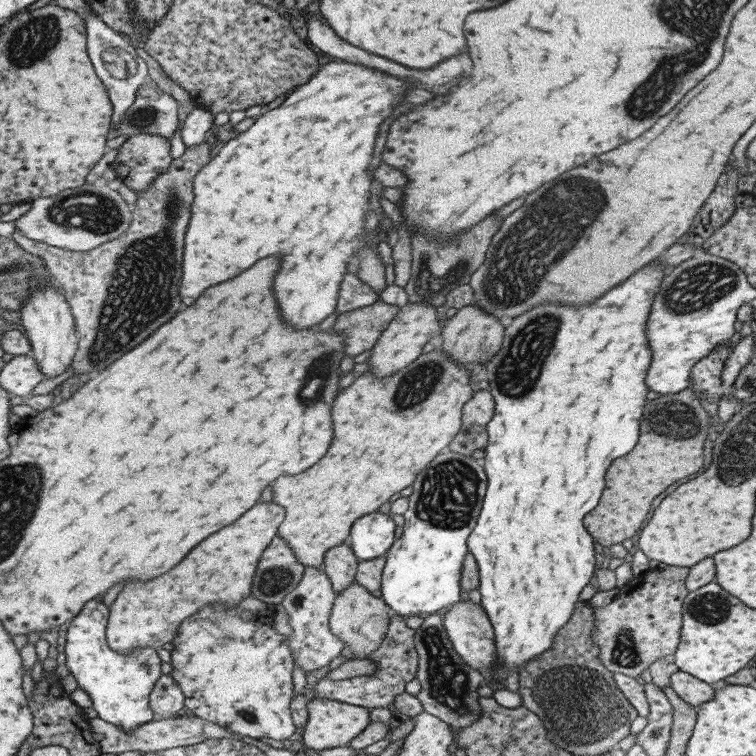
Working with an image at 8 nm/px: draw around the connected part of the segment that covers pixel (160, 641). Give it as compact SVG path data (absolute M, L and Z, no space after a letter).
M274 502L256 504L234 524L200 542L184 558L184 562L166 574L156 576L148 582L126 584L126 588L118 594L109 609L107 644L123 655L134 649L151 648L158 651L176 636L180 622L198 612L202 606L218 602L234 606L246 596L250 597L258 560L276 536L282 520L282 506Z

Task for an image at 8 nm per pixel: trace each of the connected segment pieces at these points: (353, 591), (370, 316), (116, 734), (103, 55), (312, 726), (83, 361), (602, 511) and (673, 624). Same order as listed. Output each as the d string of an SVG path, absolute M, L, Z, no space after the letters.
M354 580L335 596L329 628L330 632L349 648L351 658L367 658L367 654L376 650L384 642L391 616L391 608L384 599L370 594L358 581Z
M378 300L342 314L336 320L334 330L346 336L345 356L356 356L371 350L399 309L399 306Z
M196 715L176 716L168 719L158 719L138 725L133 731L125 731L117 726L106 722L100 718L90 719L92 731L94 734L99 734L104 737L99 742L99 748L102 753L118 754L120 752L128 752L128 750L140 750L140 752L154 753L160 750L171 749L180 746L191 746L200 744L206 740L220 740L220 738L230 738L230 740L241 740L242 735L235 734L227 728L222 728L213 722L204 720Z
M90 13L83 18L85 20L86 50L88 56L96 68L96 76L104 82L108 88L108 96L112 100L114 114L110 124L111 139L118 136L118 124L125 115L125 110L135 101L135 94L138 87L149 76L147 64L139 56L137 50L129 41L111 28L108 28L104 21L94 13Z
M312 698L307 704L308 718L303 728L304 744L317 752L327 748L348 746L352 738L362 734L371 722L369 709L327 698Z
M207 142L202 144L197 144L196 147L190 147L186 149L183 156L180 156L178 159L174 159L171 162L170 168L164 173L161 174L154 183L148 187L146 191L137 194L137 201L133 204L132 208L132 220L130 221L130 226L117 238L108 242L105 242L101 246L97 246L88 252L78 252L71 251L66 249L61 249L40 241L36 241L30 238L26 238L19 230L15 230L12 235L12 240L16 241L20 248L26 250L30 254L40 257L41 260L45 262L45 267L49 271L49 274L52 276L55 284L60 287L67 298L68 304L71 306L71 311L75 320L75 331L78 335L78 348L75 354L75 357L72 358L72 362L69 364L69 368L72 368L74 374L86 374L87 372L94 376L98 376L98 372L102 372L108 364L112 364L114 360L118 360L122 354L130 352L132 348L136 348L142 340L146 340L158 326L162 326L164 322L168 322L182 306L180 302L180 276L182 276L182 254L185 247L185 232L189 226L190 217L191 217L191 206L194 200L193 193L193 179L195 176L202 170L202 167L205 164L208 164L208 161L211 159L211 146Z
M690 386L675 394L660 395L652 402L648 400L648 404L644 408L644 418L640 420L640 442L636 444L632 454L626 454L624 458L618 458L612 462L612 466L606 474L606 490L602 492L600 504L584 518L586 530L592 534L592 538L598 544L612 546L612 544L620 544L628 538L632 539L632 536L642 528L642 524L652 508L652 500L660 492L664 492L670 484L674 484L702 468L702 464L704 464L703 446L709 431L709 424L708 413Z
M670 566L662 570L660 569L649 569L645 573L640 575L636 575L632 577L632 580L629 580L623 587L619 589L619 593L614 598L613 602L606 607L592 607L592 604L588 604L590 608L592 608L592 612L594 614L594 620L596 626L596 631L594 631L594 635L592 635L595 643L600 647L599 657L600 662L602 662L602 666L606 668L611 673L622 673L626 676L631 676L635 678L640 676L643 671L649 669L649 667L656 662L656 660L660 660L659 658L670 656L670 654L675 654L678 644L680 644L680 634L682 632L682 610L684 606L684 599L688 596L690 590L686 588L685 580L687 579L688 573L690 572L691 567L682 567L682 566Z

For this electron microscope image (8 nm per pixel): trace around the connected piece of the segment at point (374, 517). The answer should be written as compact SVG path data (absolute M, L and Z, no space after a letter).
M379 511L357 518L352 525L348 545L360 561L382 557L395 541L396 525L392 514Z

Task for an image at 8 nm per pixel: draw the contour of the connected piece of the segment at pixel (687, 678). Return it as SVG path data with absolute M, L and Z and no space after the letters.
M682 671L672 674L670 685L684 702L696 707L712 700L715 695L710 684Z

